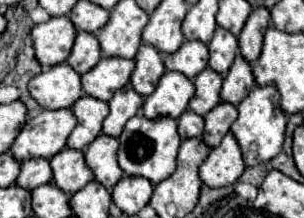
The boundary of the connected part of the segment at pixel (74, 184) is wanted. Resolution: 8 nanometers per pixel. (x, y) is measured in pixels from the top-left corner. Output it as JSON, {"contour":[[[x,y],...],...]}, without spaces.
{"contour":[[[62,149],[58,155],[50,159],[50,167],[54,175],[54,185],[66,191],[68,195],[80,191],[86,183],[94,179],[92,171],[84,163],[84,153],[76,149]]]}

